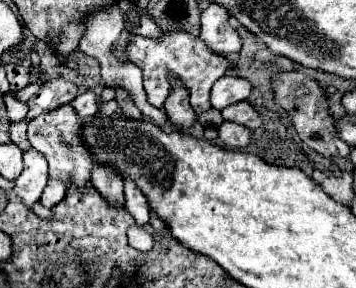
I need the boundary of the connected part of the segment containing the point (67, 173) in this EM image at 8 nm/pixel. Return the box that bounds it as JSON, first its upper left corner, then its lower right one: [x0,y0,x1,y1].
[28,104,94,208]

